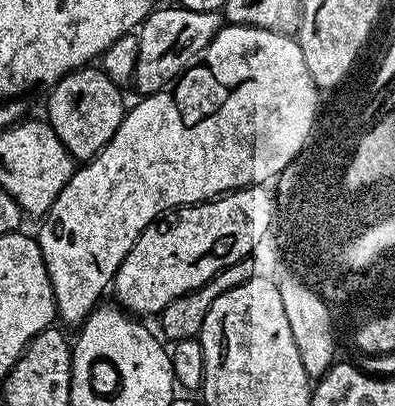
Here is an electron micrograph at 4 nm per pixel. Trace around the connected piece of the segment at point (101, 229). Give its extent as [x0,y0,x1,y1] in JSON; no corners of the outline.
[36,23,320,326]

